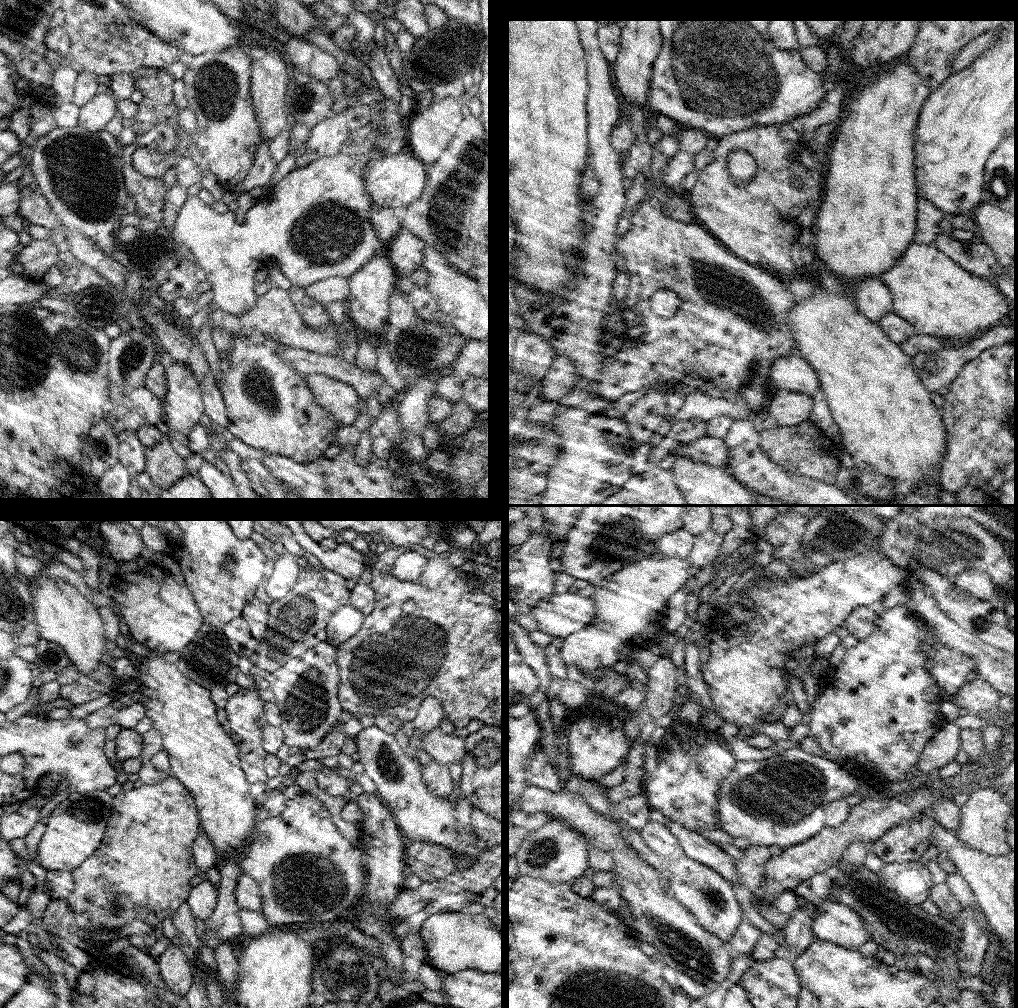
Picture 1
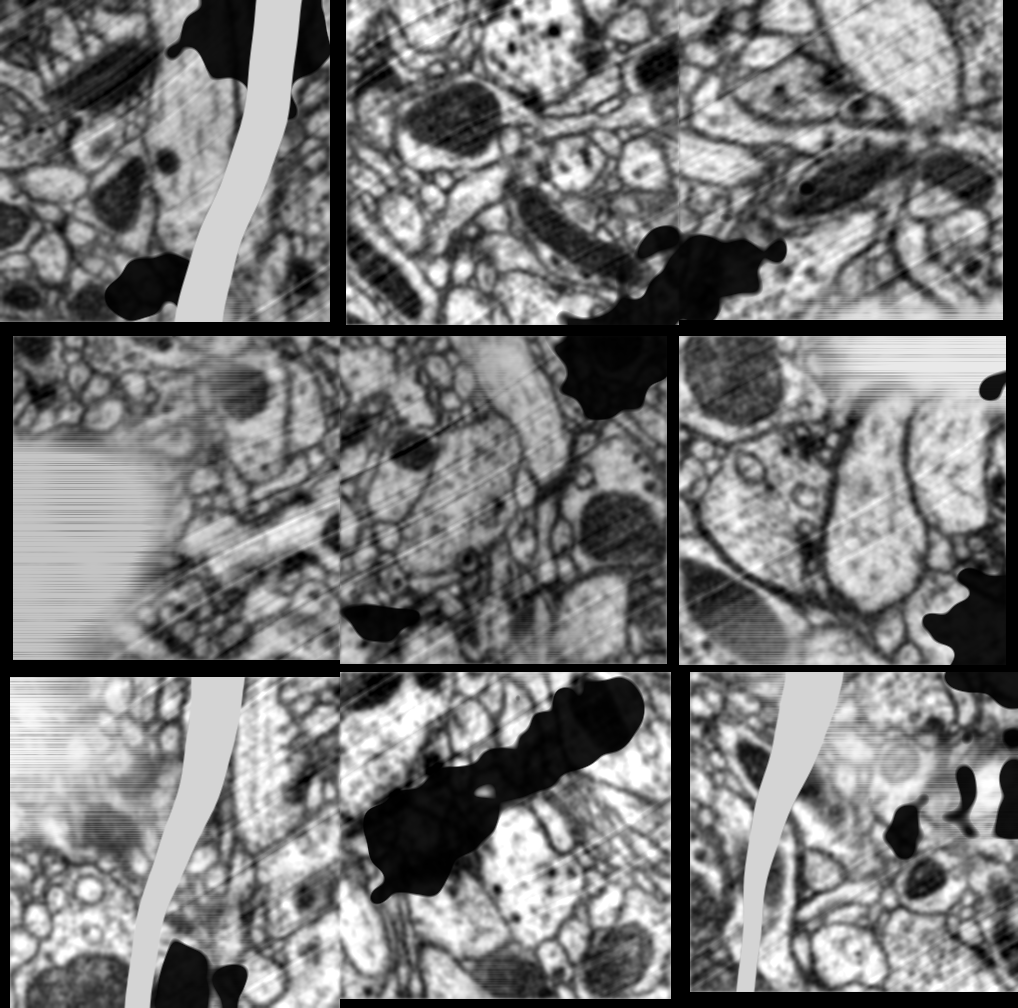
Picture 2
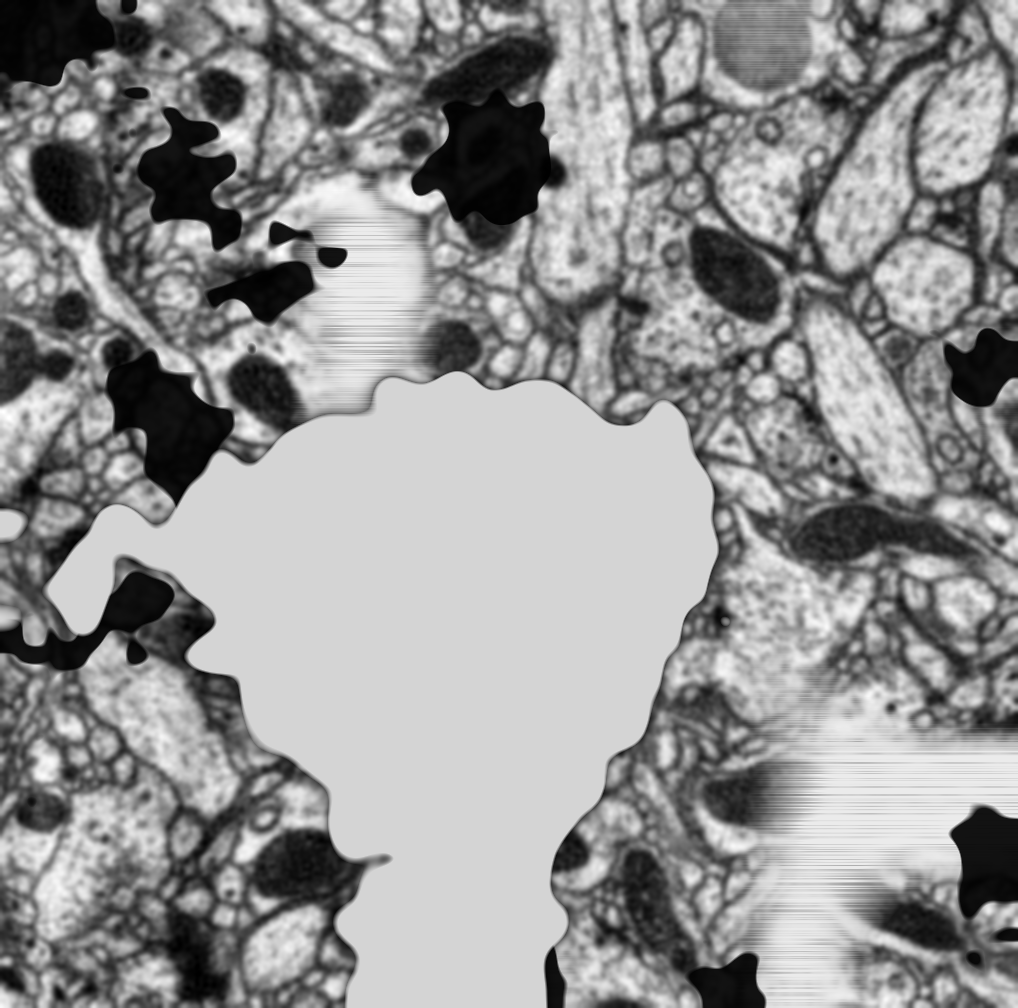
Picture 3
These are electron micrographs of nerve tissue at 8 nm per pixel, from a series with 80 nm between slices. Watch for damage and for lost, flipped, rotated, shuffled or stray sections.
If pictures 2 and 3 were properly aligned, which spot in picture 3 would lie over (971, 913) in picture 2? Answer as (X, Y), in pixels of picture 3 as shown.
(616, 896)

